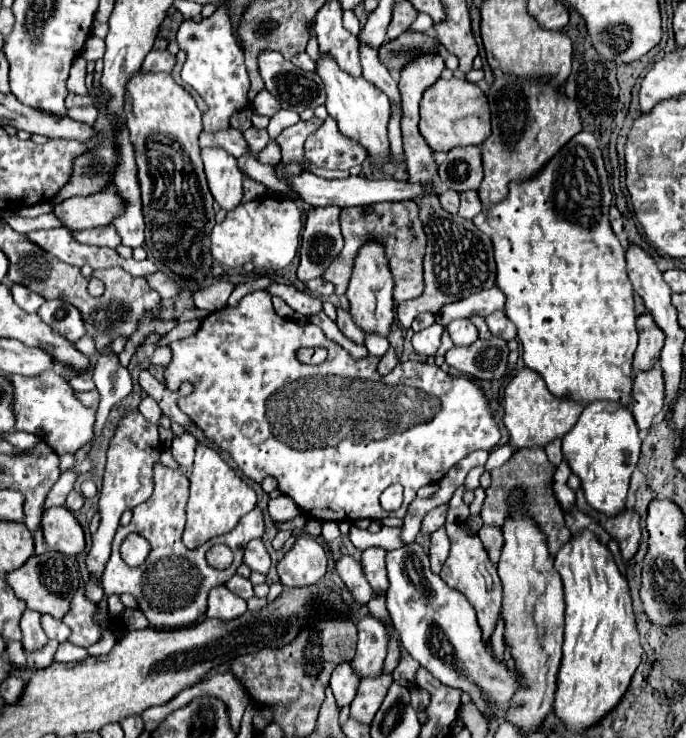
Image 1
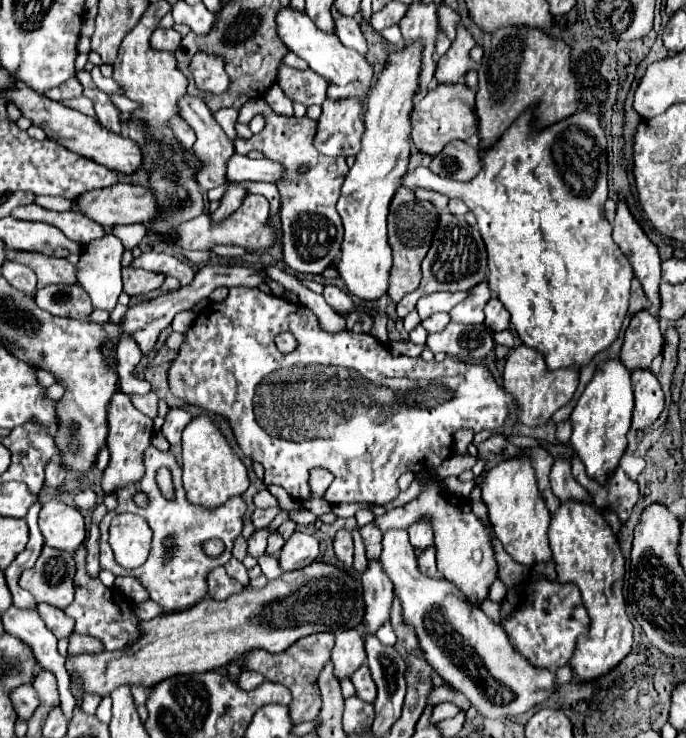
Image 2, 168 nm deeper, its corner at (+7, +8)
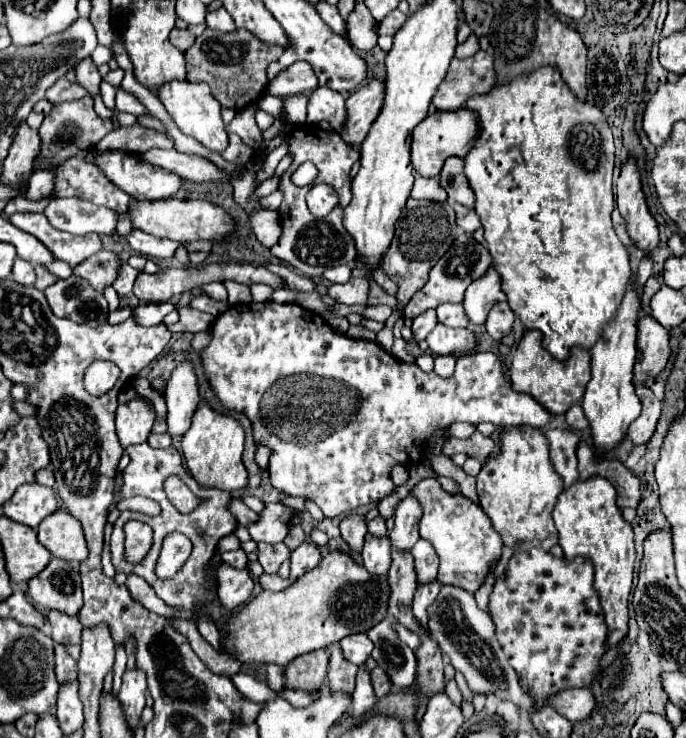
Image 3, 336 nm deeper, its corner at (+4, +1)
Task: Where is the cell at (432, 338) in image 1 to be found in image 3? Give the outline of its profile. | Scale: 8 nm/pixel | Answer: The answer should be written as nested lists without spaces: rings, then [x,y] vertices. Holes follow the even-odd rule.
[[[441,304],[437,308],[437,318],[441,324],[445,324],[449,328],[467,328],[469,326],[469,320],[467,320],[461,304]]]

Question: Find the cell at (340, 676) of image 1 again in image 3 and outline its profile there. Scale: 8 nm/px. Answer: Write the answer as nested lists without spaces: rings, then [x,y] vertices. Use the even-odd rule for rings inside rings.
[[[365,634],[347,636],[339,644],[341,644],[341,650],[343,650],[343,656],[349,662],[353,662],[355,666],[361,666],[371,656],[371,650],[373,650],[373,642]]]

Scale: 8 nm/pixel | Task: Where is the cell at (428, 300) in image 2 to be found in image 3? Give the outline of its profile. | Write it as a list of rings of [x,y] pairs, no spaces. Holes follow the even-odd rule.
[[[429,308],[425,312],[421,312],[415,320],[413,320],[413,334],[415,334],[415,342],[421,342],[427,338],[427,334],[435,328],[435,310]]]

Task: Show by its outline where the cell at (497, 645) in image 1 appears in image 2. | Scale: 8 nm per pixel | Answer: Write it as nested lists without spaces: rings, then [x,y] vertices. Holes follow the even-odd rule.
[[[498,578],[495,579],[494,583],[489,590],[489,599],[494,602],[502,602],[506,595],[506,589],[502,581]]]

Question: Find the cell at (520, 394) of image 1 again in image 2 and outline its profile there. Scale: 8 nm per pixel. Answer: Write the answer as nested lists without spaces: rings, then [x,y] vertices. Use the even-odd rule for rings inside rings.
[[[520,345],[506,359],[502,385],[506,391],[510,391],[510,395],[514,395],[516,405],[520,409],[520,421],[528,427],[536,427],[546,423],[560,407],[564,407],[572,399],[578,387],[578,369],[566,367],[566,369],[550,371],[540,351]]]

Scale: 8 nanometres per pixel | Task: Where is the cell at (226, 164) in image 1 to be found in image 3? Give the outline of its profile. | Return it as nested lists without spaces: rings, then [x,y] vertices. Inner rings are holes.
[[[169,82],[159,88],[157,92],[159,100],[167,108],[167,112],[173,116],[175,124],[183,134],[193,136],[197,142],[201,142],[205,148],[213,152],[223,152],[229,144],[225,124],[221,120],[221,104],[213,100],[207,84],[191,84],[191,82]]]

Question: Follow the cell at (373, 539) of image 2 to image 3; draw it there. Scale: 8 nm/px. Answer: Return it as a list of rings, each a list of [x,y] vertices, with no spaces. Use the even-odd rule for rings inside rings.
[[[377,516],[367,524],[367,530],[371,536],[387,536],[387,528],[385,528],[385,518]]]

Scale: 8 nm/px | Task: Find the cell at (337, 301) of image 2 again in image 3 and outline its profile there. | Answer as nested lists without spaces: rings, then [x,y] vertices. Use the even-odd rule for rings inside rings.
[[[357,262],[347,284],[331,284],[329,296],[341,304],[367,304],[367,272]]]

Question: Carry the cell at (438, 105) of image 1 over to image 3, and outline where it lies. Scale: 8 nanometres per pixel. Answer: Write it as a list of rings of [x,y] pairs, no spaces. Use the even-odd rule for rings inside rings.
[[[459,108],[453,112],[437,112],[437,118],[425,118],[415,130],[411,140],[411,162],[413,168],[427,178],[433,178],[441,172],[445,158],[461,156],[465,158],[473,148],[473,140],[477,138],[479,124],[477,114],[469,108]]]

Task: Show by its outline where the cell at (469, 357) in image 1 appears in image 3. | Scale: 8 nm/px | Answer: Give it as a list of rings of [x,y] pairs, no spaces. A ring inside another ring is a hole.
[[[437,324],[435,330],[427,336],[429,350],[433,354],[451,354],[451,356],[465,356],[477,352],[477,334],[469,328],[447,328],[443,324]]]

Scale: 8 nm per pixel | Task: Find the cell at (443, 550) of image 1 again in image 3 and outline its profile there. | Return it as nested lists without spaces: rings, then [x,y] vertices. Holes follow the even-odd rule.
[[[437,580],[429,582],[429,584],[419,584],[415,598],[413,598],[413,614],[415,618],[425,626],[427,624],[427,606],[435,602],[437,594],[439,594],[441,584]]]

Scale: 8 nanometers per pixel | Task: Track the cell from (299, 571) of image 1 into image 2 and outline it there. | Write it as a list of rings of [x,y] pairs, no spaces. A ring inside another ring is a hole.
[[[296,531],[280,551],[280,567],[284,571],[296,571],[316,561],[316,557],[318,557],[318,539],[304,531]]]

